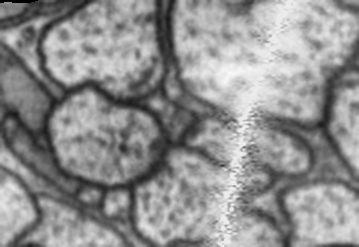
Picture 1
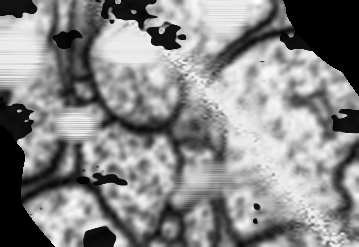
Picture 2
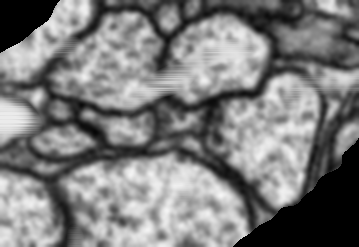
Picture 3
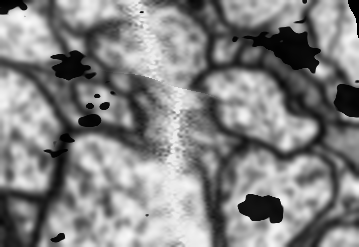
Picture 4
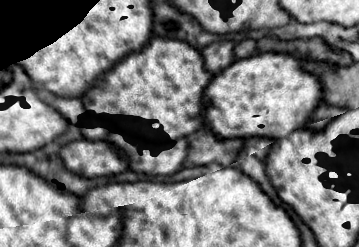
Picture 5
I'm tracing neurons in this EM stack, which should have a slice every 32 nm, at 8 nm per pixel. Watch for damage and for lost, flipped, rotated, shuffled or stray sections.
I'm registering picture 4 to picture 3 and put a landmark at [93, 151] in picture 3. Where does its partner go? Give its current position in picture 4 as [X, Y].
[122, 129]

